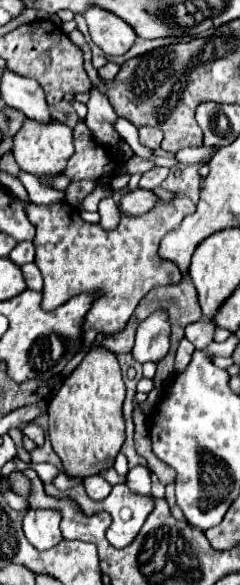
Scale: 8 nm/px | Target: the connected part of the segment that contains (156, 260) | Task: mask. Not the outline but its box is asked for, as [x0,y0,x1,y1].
[26,196,196,334]

